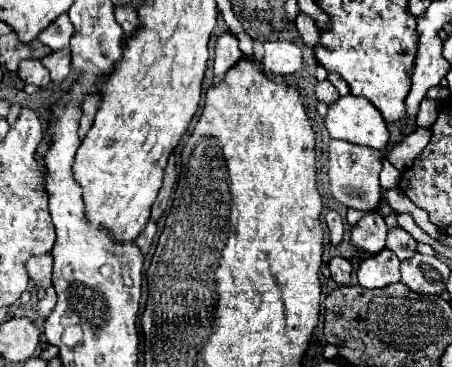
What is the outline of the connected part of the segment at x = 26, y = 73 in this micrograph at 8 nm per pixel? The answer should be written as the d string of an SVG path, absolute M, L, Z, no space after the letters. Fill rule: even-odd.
M23 60L19 64L17 74L25 84L35 84L39 88L47 88L49 82L51 82L49 70L39 60Z

